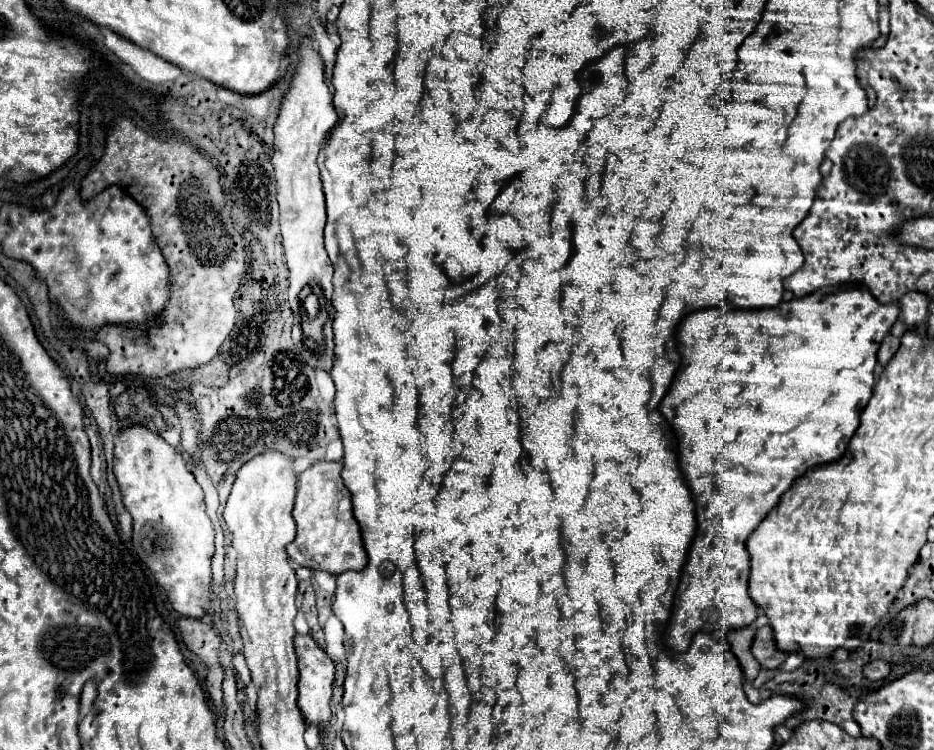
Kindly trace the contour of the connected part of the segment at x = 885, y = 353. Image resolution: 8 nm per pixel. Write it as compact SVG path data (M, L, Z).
M892 335L884 337L884 341L882 341L880 349L878 349L878 363L880 363L882 367L886 367L888 361L894 357L894 353L898 351L898 347L900 347L900 341L898 341L896 337L892 337Z

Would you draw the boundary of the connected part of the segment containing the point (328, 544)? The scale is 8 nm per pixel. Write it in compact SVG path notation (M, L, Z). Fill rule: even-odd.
M316 463L314 467L302 471L298 475L298 495L296 495L296 505L294 505L294 521L298 527L296 539L286 547L286 553L292 561L296 561L302 567L308 569L322 569L328 571L332 575L344 573L344 571L362 571L366 567L366 549L362 543L362 535L360 535L360 527L354 519L354 511L352 511L352 495L350 491L344 487L342 477L342 463Z

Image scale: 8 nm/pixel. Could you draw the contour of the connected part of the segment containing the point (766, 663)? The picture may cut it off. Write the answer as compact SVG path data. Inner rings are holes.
M770 625L760 627L760 629L756 631L756 639L754 639L754 643L752 643L752 655L758 659L758 663L760 663L764 669L778 669L780 663L784 663L784 659L788 657L786 653L782 653L782 651L776 649Z

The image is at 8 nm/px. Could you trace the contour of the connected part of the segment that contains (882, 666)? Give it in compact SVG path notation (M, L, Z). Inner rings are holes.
M872 661L872 663L868 663L866 667L864 667L864 677L868 677L870 681L880 681L880 679L884 679L886 675L890 673L890 663L886 663L886 661Z

